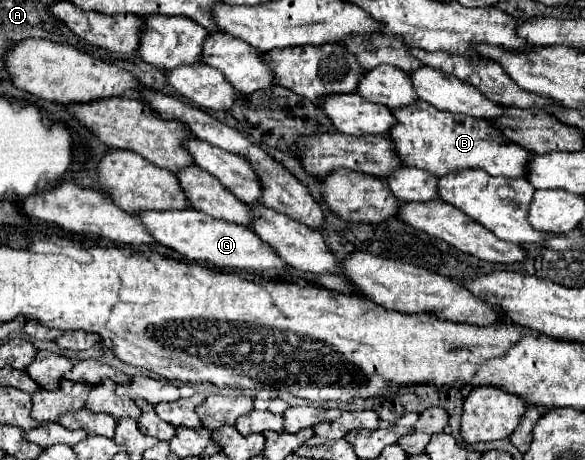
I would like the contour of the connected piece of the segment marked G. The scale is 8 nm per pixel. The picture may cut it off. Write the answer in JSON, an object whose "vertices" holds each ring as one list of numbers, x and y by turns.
{"vertices":[[146,211,140,213,140,219,160,245,178,251,190,261,204,261,216,267,244,271,282,269,286,265,284,259,278,259,274,247,266,247,266,243,262,243,262,239,258,239,258,235,254,235,254,231,250,231,248,227,202,215,202,211]]}

